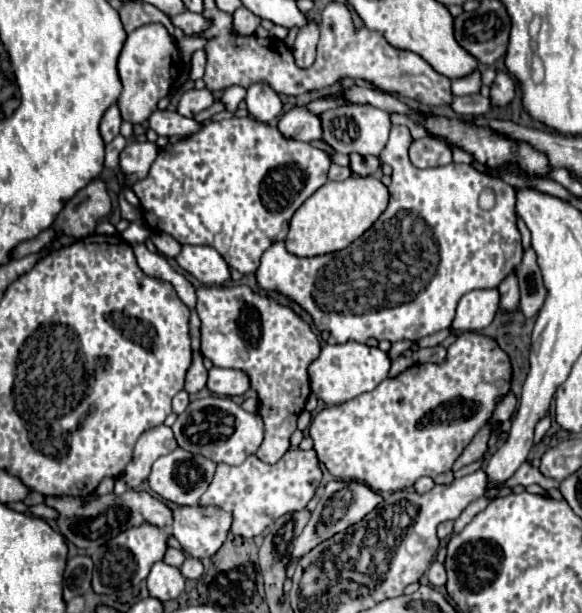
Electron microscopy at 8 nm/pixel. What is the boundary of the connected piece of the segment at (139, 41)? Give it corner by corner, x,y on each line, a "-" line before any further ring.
146,24
128,34
118,60
118,72
122,80
122,96
118,98
118,110
122,120
132,124
142,124
158,108
158,102
168,96
172,84
180,76
182,56
174,44
174,38
164,28
164,24

